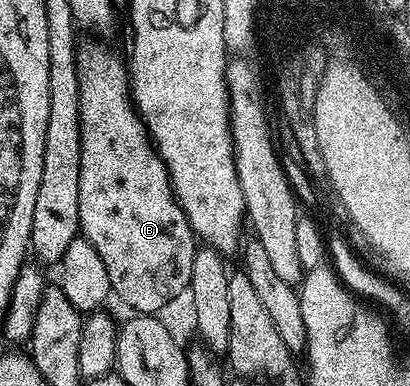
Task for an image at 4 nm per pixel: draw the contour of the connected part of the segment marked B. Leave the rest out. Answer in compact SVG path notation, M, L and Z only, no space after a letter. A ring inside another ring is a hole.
M89 44L80 49L77 54L77 78L79 82L79 114L81 115L81 165L79 166L79 226L80 235L95 248L95 254L103 260L103 266L107 266L107 278L109 287L114 297L118 296L127 307L133 308L137 314L157 314L165 308L177 295L188 289L191 282L191 262L195 260L195 254L199 247L199 241L193 234L193 228L189 225L189 219L177 196L173 192L173 184L169 181L169 171L165 168L161 155L150 137L141 115L137 113L137 107L133 104L131 85L129 83L129 70L124 59L121 60L109 48L101 44Z

